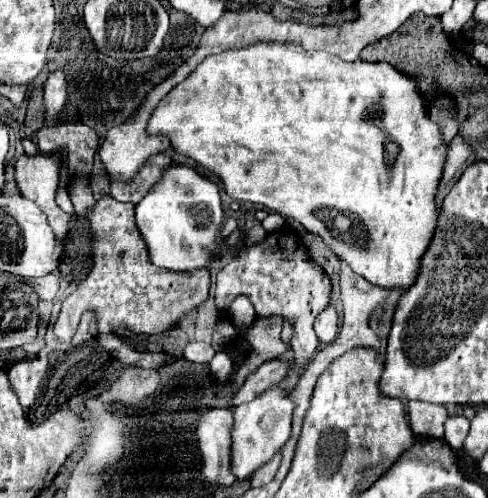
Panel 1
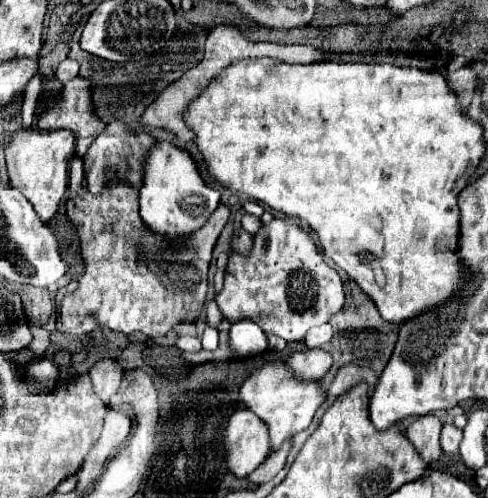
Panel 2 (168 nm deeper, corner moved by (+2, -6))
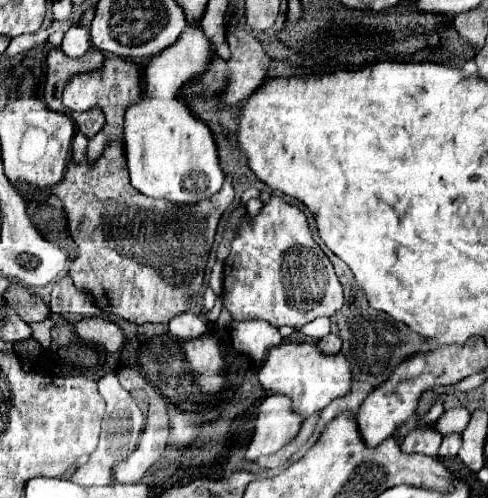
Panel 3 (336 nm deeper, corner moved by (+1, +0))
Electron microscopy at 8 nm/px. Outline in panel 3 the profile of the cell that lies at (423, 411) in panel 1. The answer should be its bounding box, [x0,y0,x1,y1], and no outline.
[401,428,441,456]

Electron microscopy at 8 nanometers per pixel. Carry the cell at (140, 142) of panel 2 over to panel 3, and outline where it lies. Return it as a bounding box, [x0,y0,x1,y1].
[63,58,141,162]

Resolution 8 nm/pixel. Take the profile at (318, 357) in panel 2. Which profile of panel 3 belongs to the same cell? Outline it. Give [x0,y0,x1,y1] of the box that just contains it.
[317,334,341,354]

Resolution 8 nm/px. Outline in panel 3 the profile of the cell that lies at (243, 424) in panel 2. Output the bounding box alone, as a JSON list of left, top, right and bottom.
[247,396,303,460]

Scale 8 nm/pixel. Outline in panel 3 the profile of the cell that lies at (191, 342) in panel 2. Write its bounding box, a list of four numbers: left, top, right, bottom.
[169,312,207,340]

